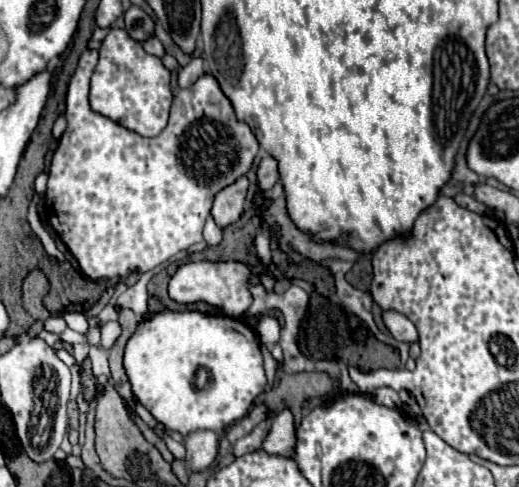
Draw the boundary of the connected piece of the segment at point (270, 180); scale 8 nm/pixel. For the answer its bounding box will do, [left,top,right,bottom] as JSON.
[257,156,279,192]

